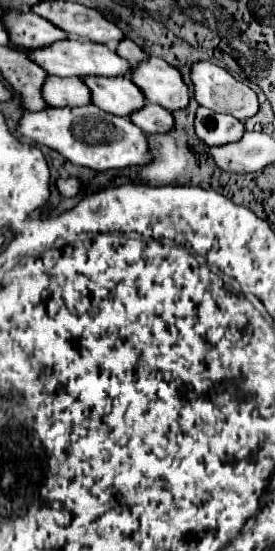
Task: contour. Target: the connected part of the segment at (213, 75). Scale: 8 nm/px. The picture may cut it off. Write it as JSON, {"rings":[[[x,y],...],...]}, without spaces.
{"rings":[[[197,62],[193,64],[191,70],[191,80],[195,84],[195,98],[201,106],[213,110],[213,112],[221,112],[221,114],[231,114],[237,120],[245,120],[251,118],[259,112],[259,100],[257,94],[241,80],[233,78],[229,70],[213,64],[213,62]]]}

